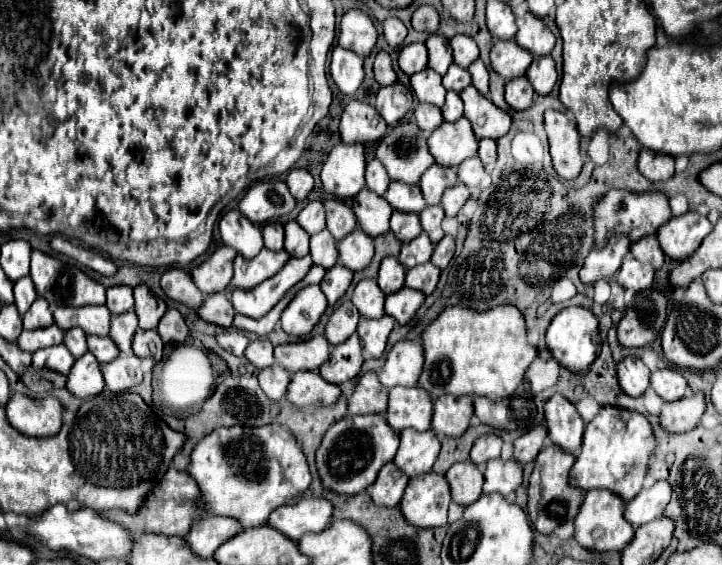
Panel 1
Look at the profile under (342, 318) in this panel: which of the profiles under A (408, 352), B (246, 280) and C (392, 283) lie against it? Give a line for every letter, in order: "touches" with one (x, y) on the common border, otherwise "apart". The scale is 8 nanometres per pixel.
A: apart
B: apart
C: apart

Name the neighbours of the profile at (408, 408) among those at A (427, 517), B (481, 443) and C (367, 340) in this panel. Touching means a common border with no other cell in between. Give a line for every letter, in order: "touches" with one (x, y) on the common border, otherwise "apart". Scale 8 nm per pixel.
A: apart
B: apart
C: apart

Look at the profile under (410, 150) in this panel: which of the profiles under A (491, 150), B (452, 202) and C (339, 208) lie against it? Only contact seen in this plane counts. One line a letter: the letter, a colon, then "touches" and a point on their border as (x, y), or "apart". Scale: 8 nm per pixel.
A: apart
B: apart
C: apart

